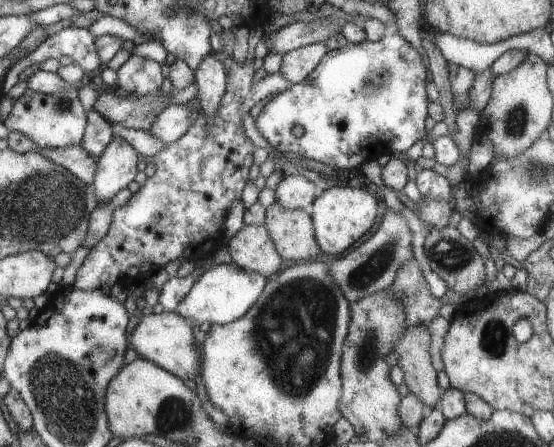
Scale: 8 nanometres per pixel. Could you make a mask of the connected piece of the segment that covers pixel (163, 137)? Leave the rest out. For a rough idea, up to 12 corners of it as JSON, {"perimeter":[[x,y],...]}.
{"perimeter":[[187,104],[168,105],[148,129],[166,144],[180,138],[193,116]]}

